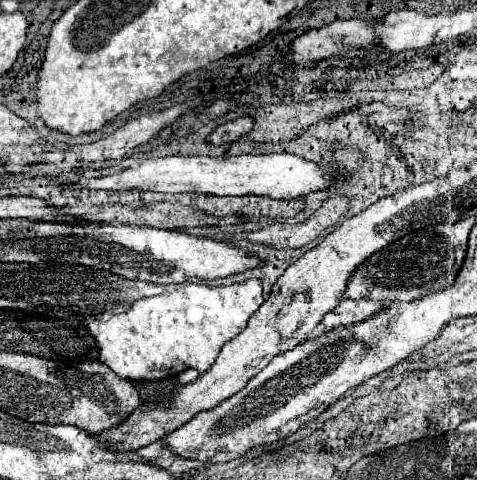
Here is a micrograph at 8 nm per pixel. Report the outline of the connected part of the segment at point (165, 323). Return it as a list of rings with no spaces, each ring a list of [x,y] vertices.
[[[258,277],[220,287],[208,287],[204,283],[188,281],[168,289],[162,295],[136,299],[124,313],[114,315],[108,321],[92,321],[88,325],[88,331],[98,345],[100,361],[106,363],[118,377],[132,381],[158,381],[166,377],[176,377],[178,373],[190,367],[198,369],[200,373],[210,369],[222,345],[232,337],[236,337],[246,327],[248,319],[254,315],[258,305],[262,305],[262,301],[264,293]]]

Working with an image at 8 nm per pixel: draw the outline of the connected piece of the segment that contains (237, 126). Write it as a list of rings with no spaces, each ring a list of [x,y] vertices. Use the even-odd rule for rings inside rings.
[[[238,117],[238,119],[234,119],[234,121],[228,121],[228,123],[220,125],[220,127],[218,127],[210,137],[208,137],[208,141],[214,143],[214,145],[232,143],[232,141],[240,139],[242,135],[250,133],[252,127],[254,127],[252,119],[248,119],[248,117]]]

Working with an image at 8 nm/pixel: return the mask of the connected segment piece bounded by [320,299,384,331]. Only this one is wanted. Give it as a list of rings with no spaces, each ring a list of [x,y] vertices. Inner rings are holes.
[[[342,299],[334,311],[330,311],[330,313],[324,315],[324,319],[320,321],[320,327],[324,331],[330,331],[330,329],[340,327],[340,325],[360,323],[360,321],[368,319],[370,315],[374,315],[376,311],[380,311],[382,307],[384,307],[384,303],[380,303],[380,301]]]

